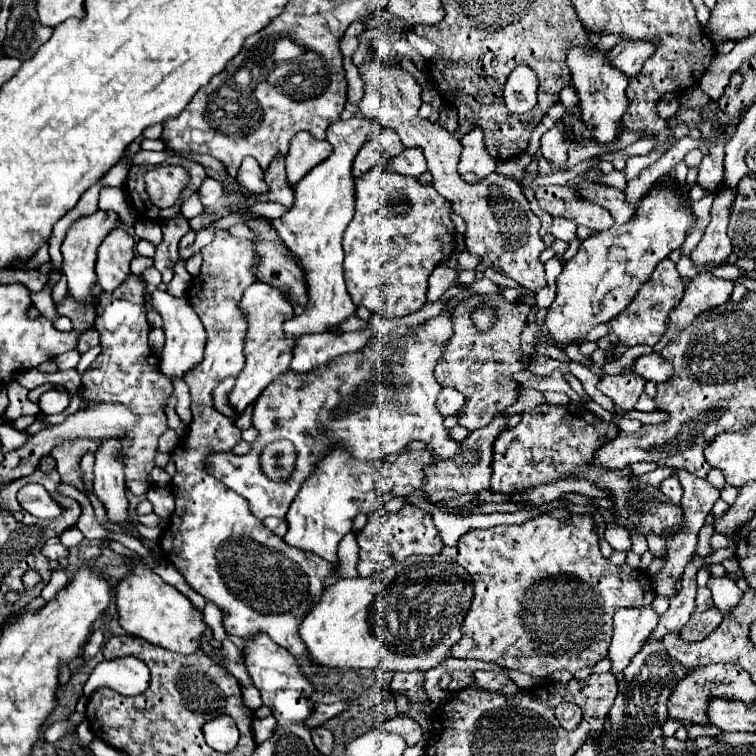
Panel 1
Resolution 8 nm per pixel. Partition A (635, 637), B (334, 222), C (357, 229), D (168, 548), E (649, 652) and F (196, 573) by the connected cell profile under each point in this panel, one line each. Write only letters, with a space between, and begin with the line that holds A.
A
B
C
D F
E

